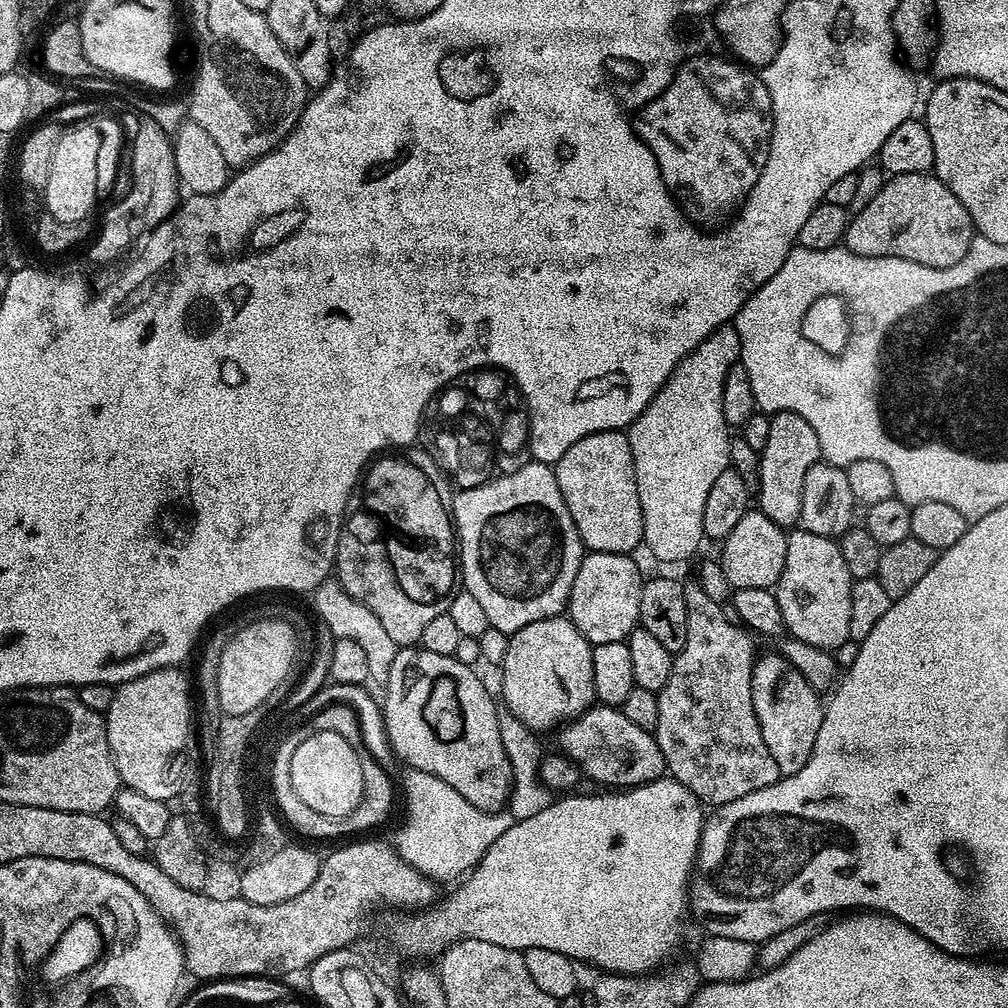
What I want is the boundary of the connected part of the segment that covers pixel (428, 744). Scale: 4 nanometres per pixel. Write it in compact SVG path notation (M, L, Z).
M404 646L390 662L388 683L383 685L384 725L392 755L405 760L411 769L433 772L442 782L454 786L466 802L487 812L499 812L509 803L512 787L512 766L502 748L502 734L498 732L498 704L492 701L488 688L476 677L477 669L456 660L455 656L434 654L419 646Z

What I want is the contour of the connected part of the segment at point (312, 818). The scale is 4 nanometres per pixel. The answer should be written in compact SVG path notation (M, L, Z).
M293 727L280 741L283 748L280 748L279 759L276 760L276 791L279 795L274 799L279 811L287 812L288 819L291 820L290 826L293 833L300 836L309 836L312 840L336 840L341 838L352 838L357 834L367 833L375 829L372 820L377 820L379 825L387 821L387 816L392 812L392 780L388 777L389 769L385 765L378 763L373 757L368 760L368 800L360 800L354 810L345 816L331 816L330 814L318 814L318 810L310 810L306 804L296 804L296 796L292 796L294 786L290 782L290 764L288 763L288 752L292 752L292 744L302 746L306 742L304 732L297 732Z

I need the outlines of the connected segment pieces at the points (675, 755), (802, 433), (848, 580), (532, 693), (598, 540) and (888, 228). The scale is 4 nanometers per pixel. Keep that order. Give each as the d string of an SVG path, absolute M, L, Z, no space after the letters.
M685 583L684 597L686 646L675 653L670 678L658 693L658 724L654 735L671 779L689 788L701 805L719 806L745 794L754 794L754 790L762 790L762 786L770 786L781 774L763 742L751 702L752 667L758 657L753 633L740 624L728 622L722 604L711 599L700 583Z
M774 412L770 416L770 435L766 437L766 446L760 454L760 479L758 489L760 493L755 493L754 500L758 503L758 510L770 518L778 527L788 530L800 523L800 511L802 510L802 482L806 482L806 474L810 466L821 463L822 457L818 446L818 434L814 434L814 426L806 422L793 412Z
M803 530L789 531L787 537L786 566L774 589L785 629L795 639L825 650L836 650L839 644L847 645L853 578L839 543L833 537Z
M563 615L551 616L542 622L530 622L530 626L522 626L522 630L516 633L520 635L520 692L508 692L508 698L502 702L507 711L514 713L533 730L555 730L597 703L594 694L593 645L572 625L571 620Z
M623 431L590 434L574 442L574 446L570 446L566 454L562 454L562 458L554 466L554 471L558 490L562 490L562 498L566 502L566 510L570 510L570 518L580 535L580 543L588 552L632 554L636 547L641 547L644 538L642 502L638 502L638 482L634 474L630 442Z
M919 172L885 179L882 190L866 208L849 219L842 244L859 256L889 256L931 268L949 268L966 258L973 239L966 206L935 174Z

